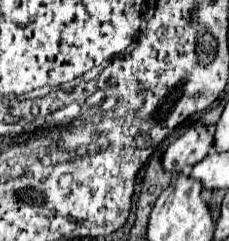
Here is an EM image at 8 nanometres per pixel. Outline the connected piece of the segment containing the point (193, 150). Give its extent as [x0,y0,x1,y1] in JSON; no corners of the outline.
[162,125,212,173]

